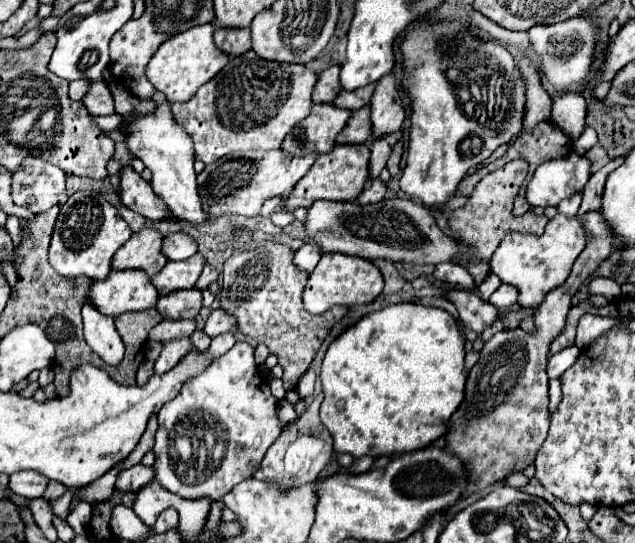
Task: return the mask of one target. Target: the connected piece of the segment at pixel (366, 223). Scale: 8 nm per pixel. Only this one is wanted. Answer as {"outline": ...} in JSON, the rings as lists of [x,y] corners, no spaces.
{"outline":[[[399,197],[369,205],[361,205],[359,201],[313,201],[313,205],[307,207],[303,229],[309,239],[321,249],[321,253],[339,251],[371,261],[387,259],[393,263],[439,265],[451,263],[455,253],[465,247],[437,227],[427,207]]]}

